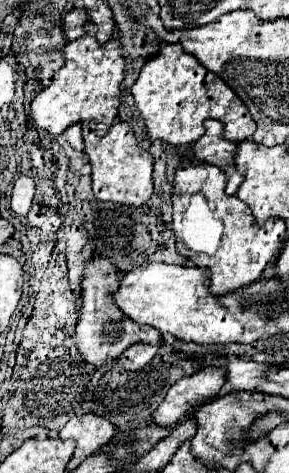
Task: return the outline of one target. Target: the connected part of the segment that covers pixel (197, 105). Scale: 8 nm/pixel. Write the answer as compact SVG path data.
M180 44L162 46L162 50L144 64L132 86L132 96L144 118L150 140L162 140L172 146L192 144L200 138L202 122L206 118L220 120L224 124L224 138L230 142L250 140L256 130L256 122L246 104L222 82L220 76L206 70L192 54L184 52Z

